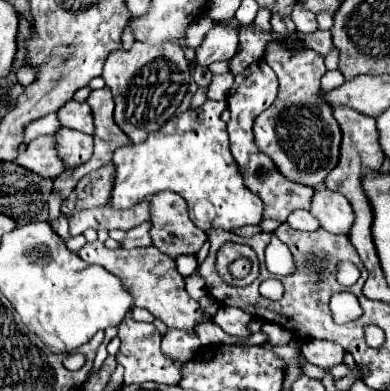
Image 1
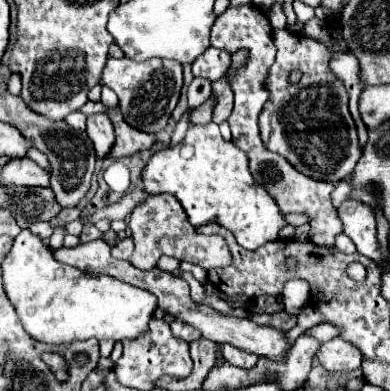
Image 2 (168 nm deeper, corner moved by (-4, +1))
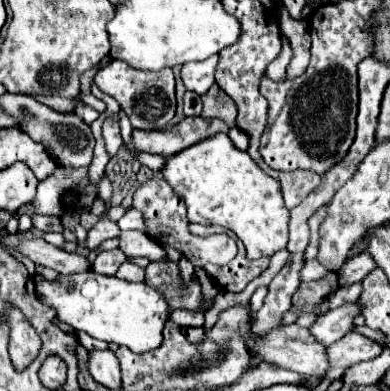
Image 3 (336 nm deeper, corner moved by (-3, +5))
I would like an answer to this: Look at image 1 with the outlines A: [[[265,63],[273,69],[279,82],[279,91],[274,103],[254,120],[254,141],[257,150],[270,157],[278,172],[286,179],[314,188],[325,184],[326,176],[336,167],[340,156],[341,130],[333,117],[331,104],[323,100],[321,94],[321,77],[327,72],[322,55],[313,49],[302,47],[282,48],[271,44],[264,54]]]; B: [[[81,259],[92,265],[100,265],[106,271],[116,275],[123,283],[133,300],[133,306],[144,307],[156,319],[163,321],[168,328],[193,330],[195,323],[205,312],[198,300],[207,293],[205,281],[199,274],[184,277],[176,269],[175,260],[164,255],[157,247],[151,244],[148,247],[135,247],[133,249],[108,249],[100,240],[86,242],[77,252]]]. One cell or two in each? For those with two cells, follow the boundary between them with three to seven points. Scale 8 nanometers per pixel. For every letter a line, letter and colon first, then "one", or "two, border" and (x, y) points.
A: one
B: two, border (185, 277), (185, 290), (197, 300)

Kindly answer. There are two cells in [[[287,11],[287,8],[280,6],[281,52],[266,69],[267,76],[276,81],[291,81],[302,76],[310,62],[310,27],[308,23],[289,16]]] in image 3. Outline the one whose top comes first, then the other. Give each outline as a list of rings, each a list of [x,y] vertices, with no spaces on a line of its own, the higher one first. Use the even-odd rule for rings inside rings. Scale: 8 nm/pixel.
[[[280,6],[278,22],[282,35],[289,38],[293,47],[293,59],[286,69],[286,81],[302,76],[310,62],[310,27],[308,23],[289,16],[287,8]]]
[[[282,35],[281,52],[277,55],[276,60],[273,60],[273,62],[270,62],[269,65],[267,65],[267,76],[269,76],[271,80],[286,81],[286,69],[292,59],[293,47],[291,46],[291,42],[289,42],[287,36]]]

